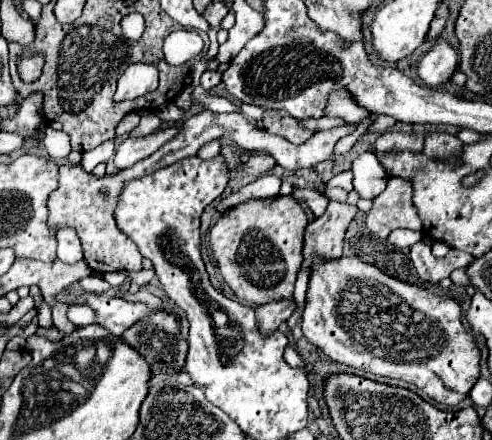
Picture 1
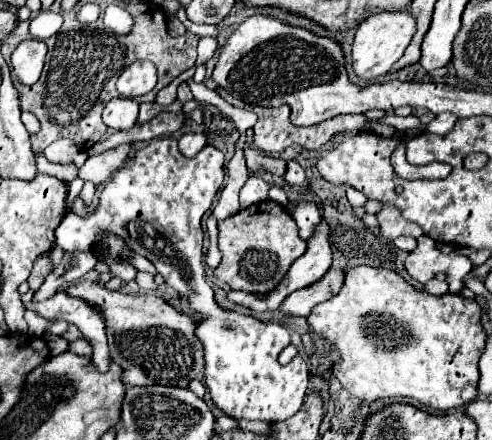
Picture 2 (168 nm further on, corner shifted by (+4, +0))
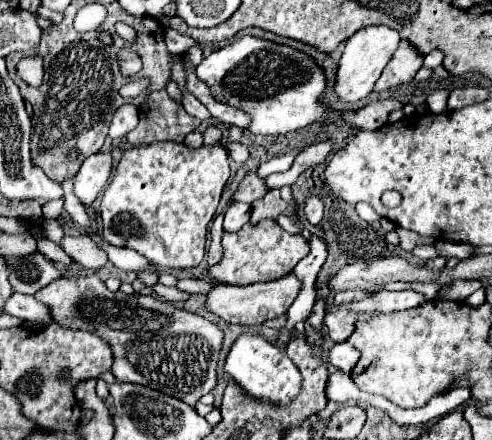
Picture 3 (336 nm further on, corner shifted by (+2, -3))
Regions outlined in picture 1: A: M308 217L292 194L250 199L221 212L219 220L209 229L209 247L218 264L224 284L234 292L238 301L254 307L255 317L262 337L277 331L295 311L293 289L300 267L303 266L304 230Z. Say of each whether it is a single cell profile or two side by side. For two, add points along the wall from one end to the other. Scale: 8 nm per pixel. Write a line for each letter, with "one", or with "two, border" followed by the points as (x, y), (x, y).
A: two, border (292, 299), (278, 299), (258, 303), (253, 306)

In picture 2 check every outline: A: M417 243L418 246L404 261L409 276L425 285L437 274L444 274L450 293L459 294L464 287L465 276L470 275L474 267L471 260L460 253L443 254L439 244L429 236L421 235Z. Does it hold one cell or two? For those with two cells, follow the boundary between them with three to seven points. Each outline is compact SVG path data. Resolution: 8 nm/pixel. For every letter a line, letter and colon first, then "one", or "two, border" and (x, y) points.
A: one

